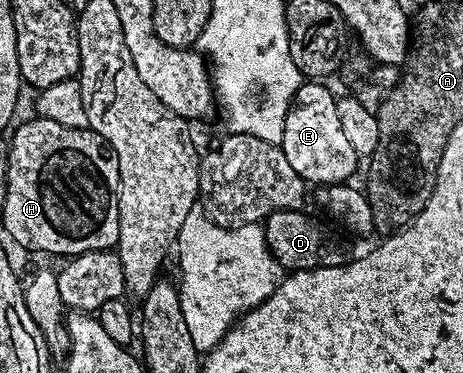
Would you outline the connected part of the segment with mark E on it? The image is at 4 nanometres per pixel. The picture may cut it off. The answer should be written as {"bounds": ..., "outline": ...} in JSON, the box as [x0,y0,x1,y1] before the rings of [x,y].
{"bounds":[279,83,358,186],"outline":[[[304,83],[294,95],[292,108],[286,115],[286,127],[279,146],[290,162],[290,167],[313,186],[339,185],[347,182],[356,169],[358,158],[354,147],[342,132],[342,122],[338,119],[337,94],[332,94],[324,83]]]}

